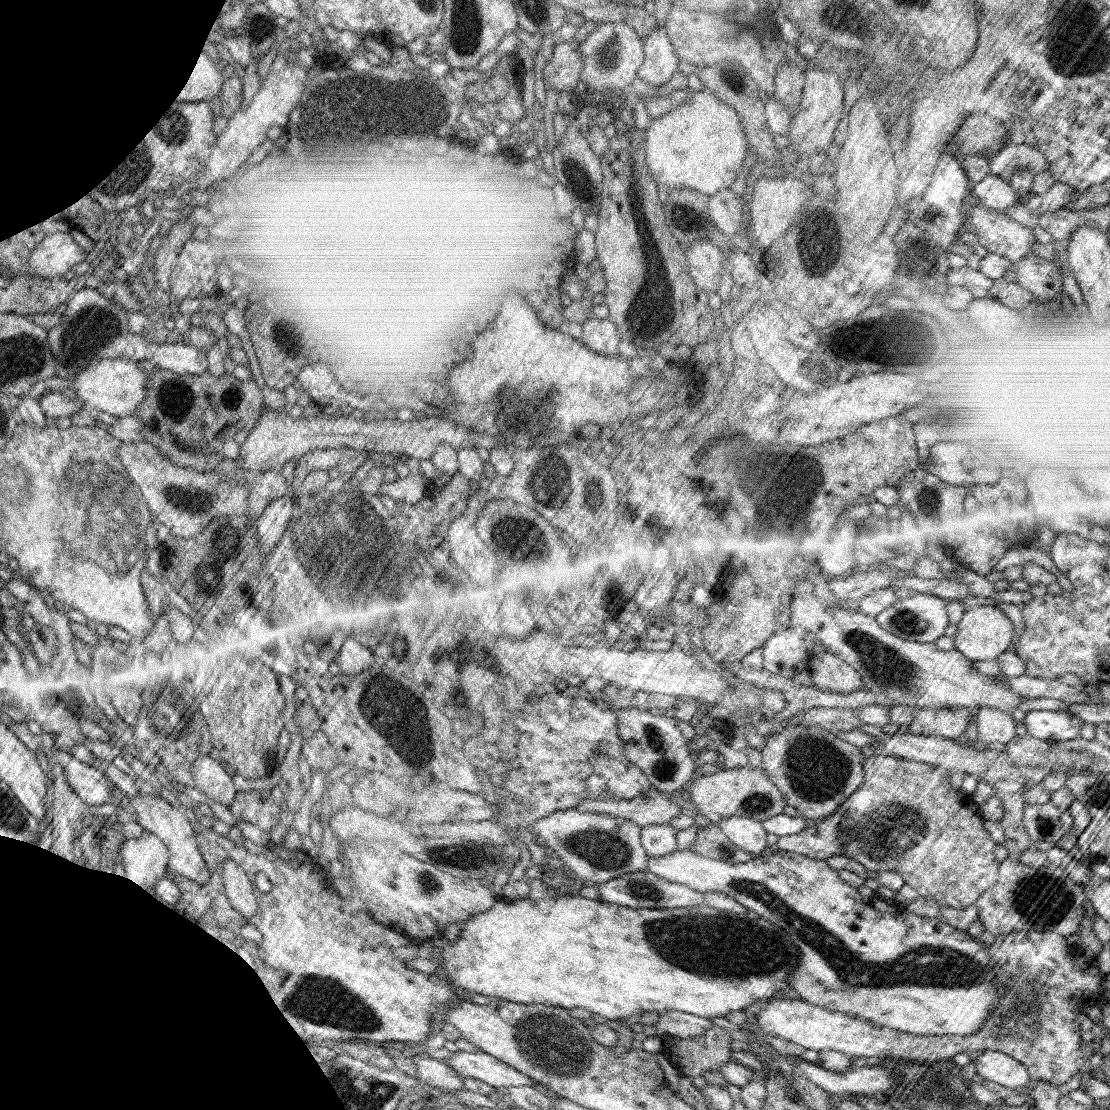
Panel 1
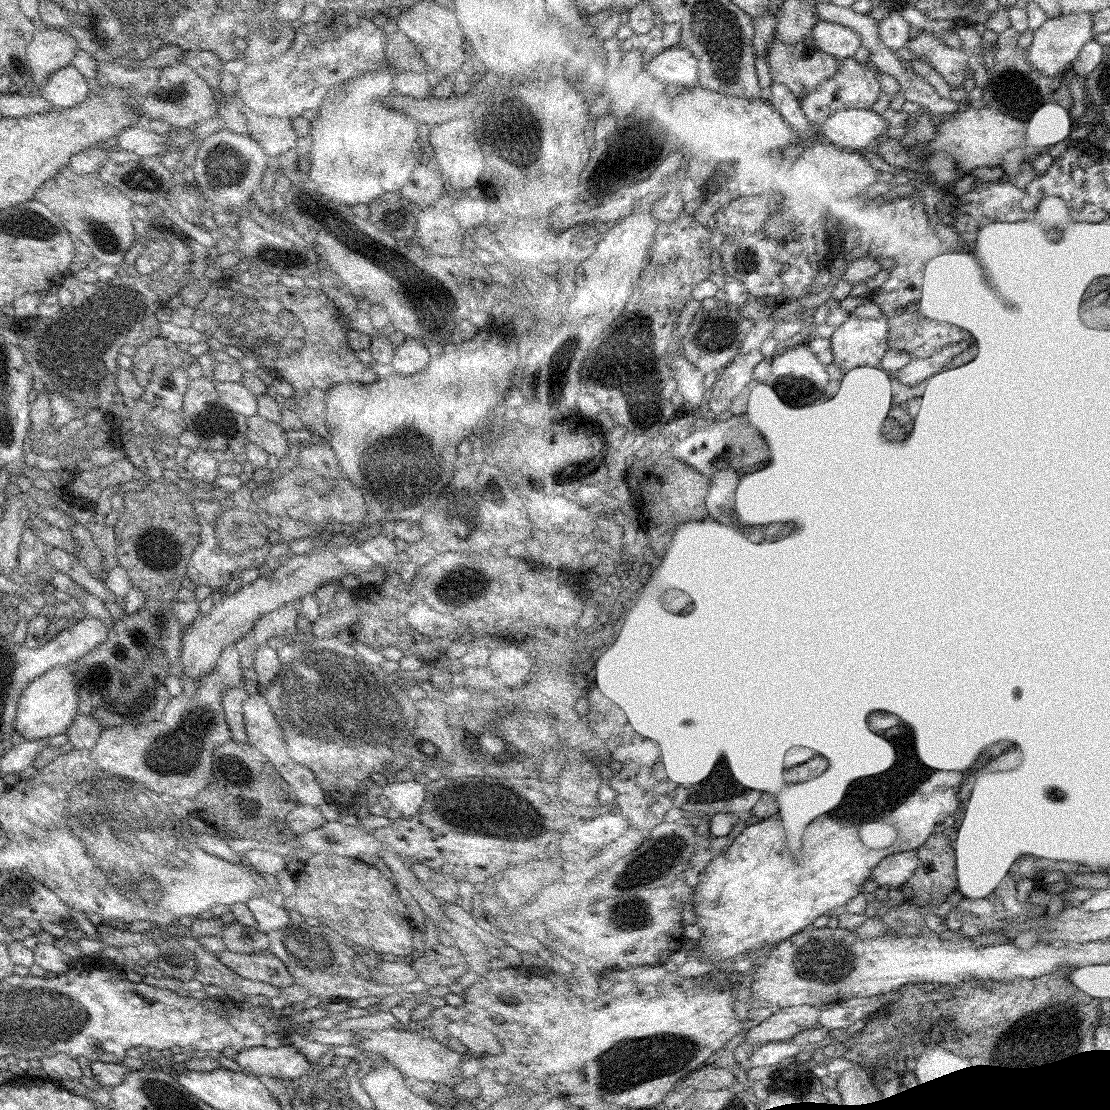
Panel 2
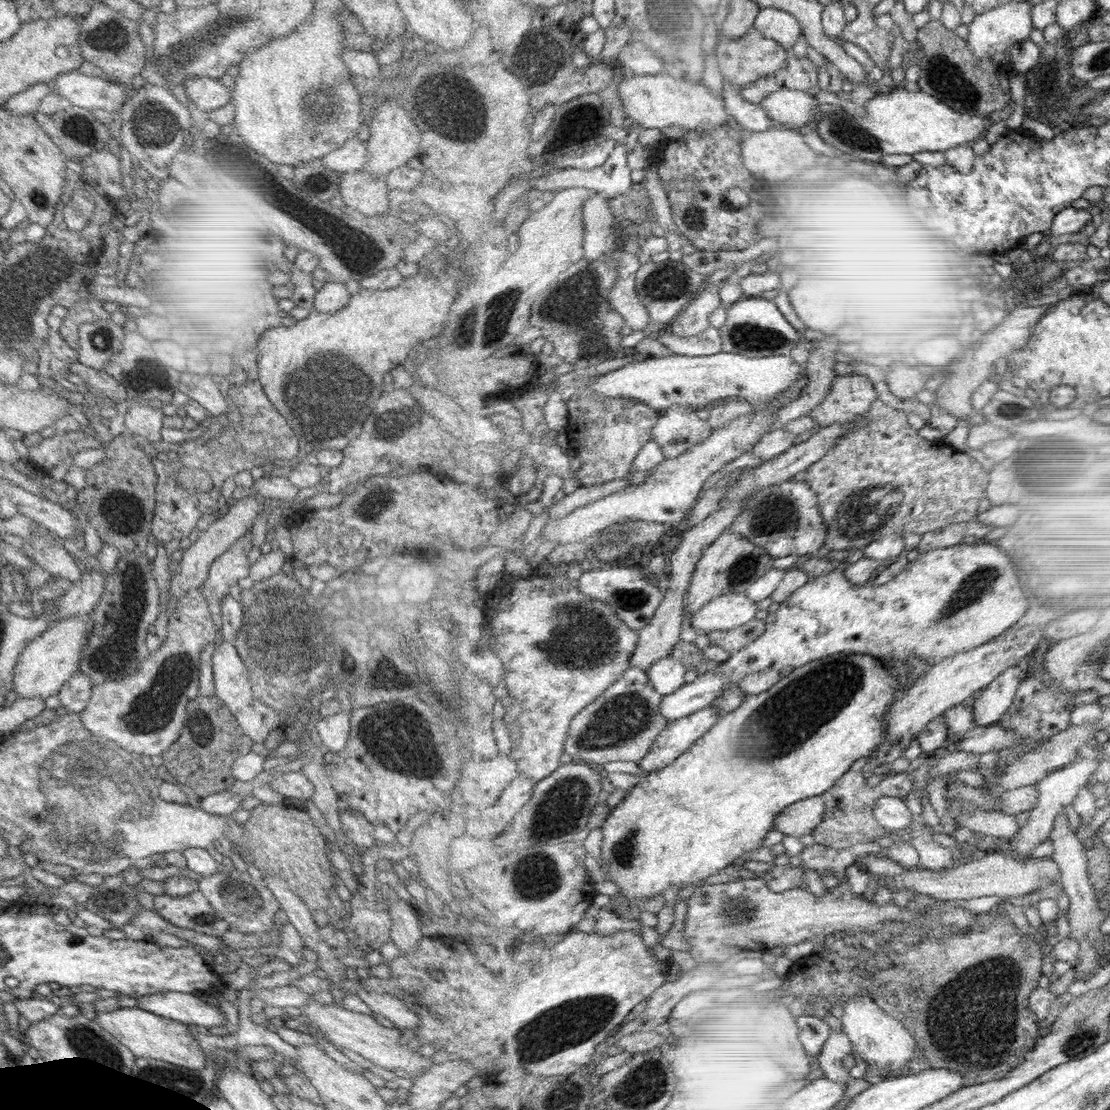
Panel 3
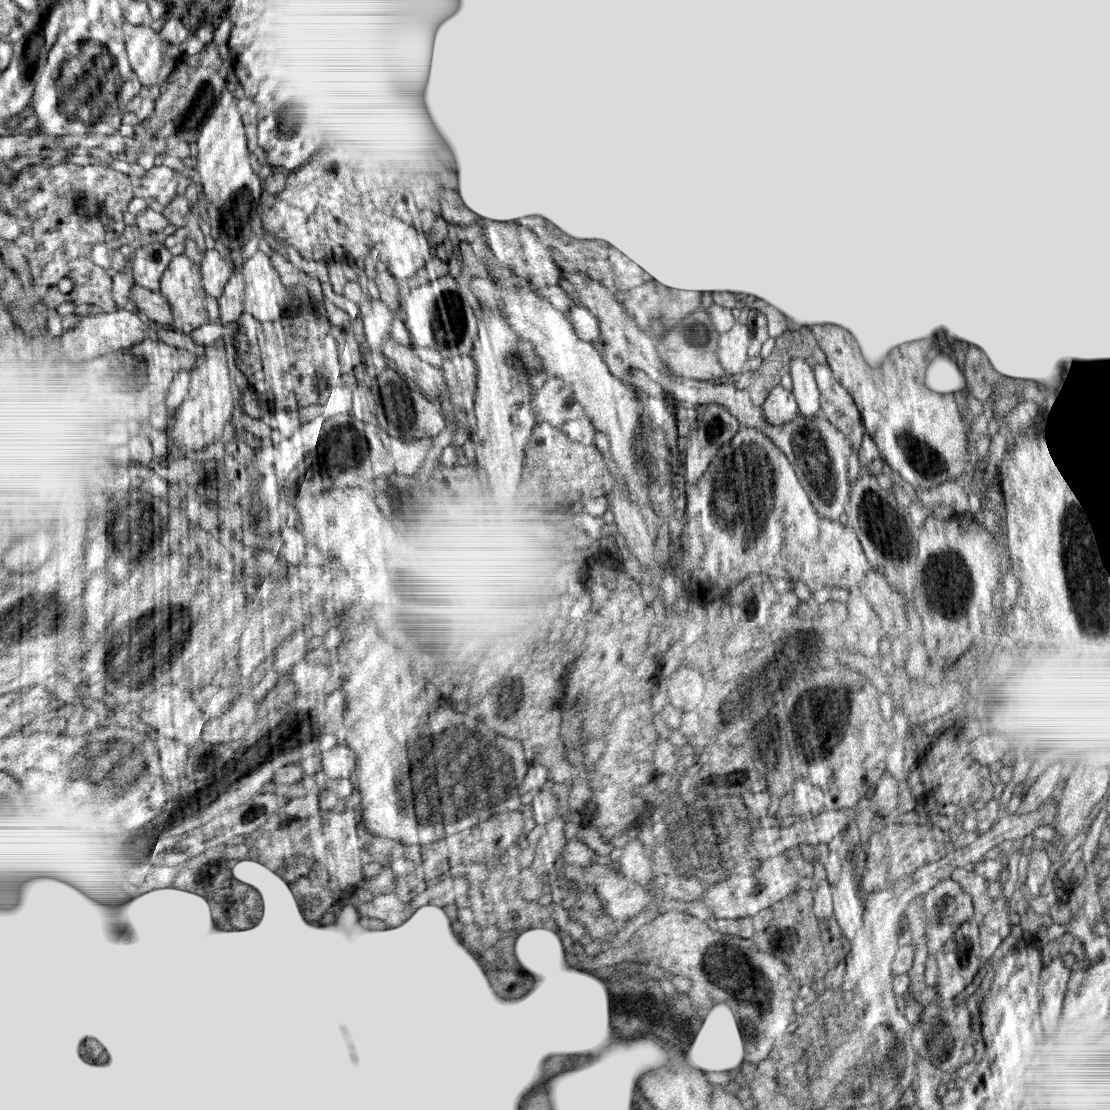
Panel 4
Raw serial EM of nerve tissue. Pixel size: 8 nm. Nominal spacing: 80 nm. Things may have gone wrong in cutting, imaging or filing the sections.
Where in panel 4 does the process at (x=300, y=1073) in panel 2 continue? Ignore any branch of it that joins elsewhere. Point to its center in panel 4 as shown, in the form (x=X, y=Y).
(x=1053, y=984)

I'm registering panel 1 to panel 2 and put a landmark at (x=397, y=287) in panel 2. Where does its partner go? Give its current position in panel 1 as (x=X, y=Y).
(x=635, y=267)

